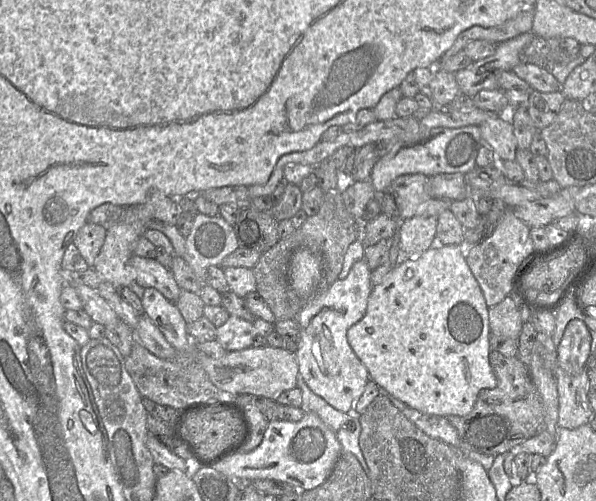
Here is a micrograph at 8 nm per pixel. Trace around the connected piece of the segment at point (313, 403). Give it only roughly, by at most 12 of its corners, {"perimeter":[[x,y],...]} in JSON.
{"perimeter":[[300,374],[301,409],[334,432],[342,452],[353,454],[369,478],[359,446],[355,412],[334,409],[309,389]]}

